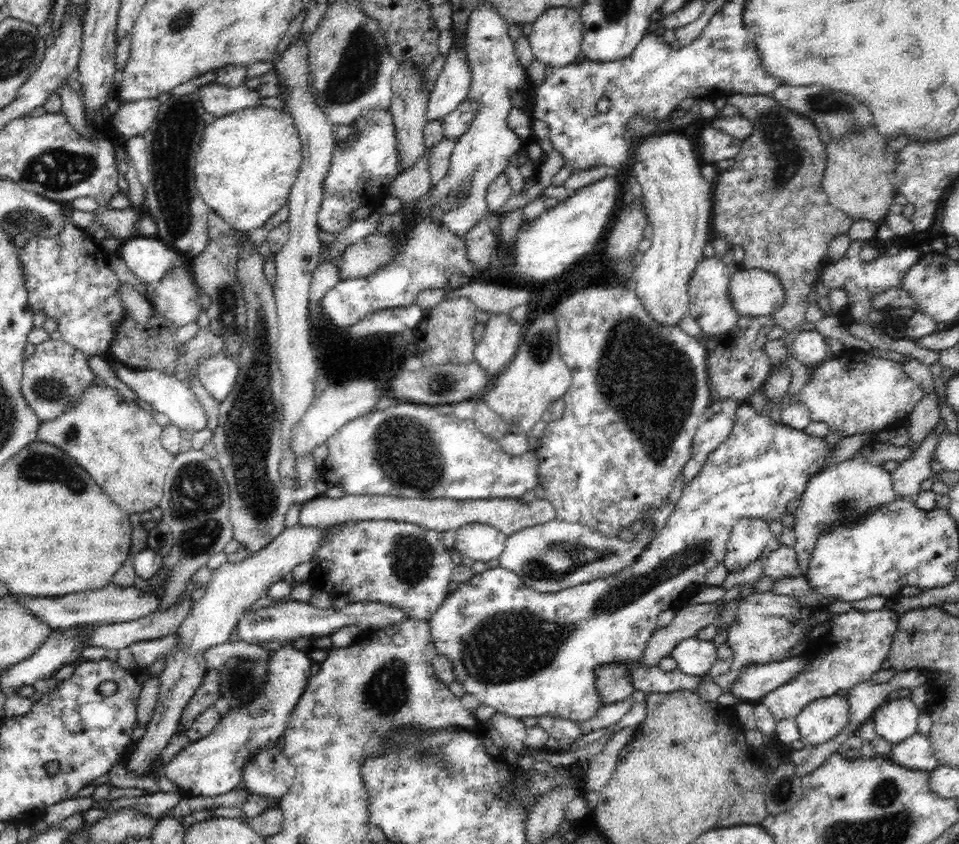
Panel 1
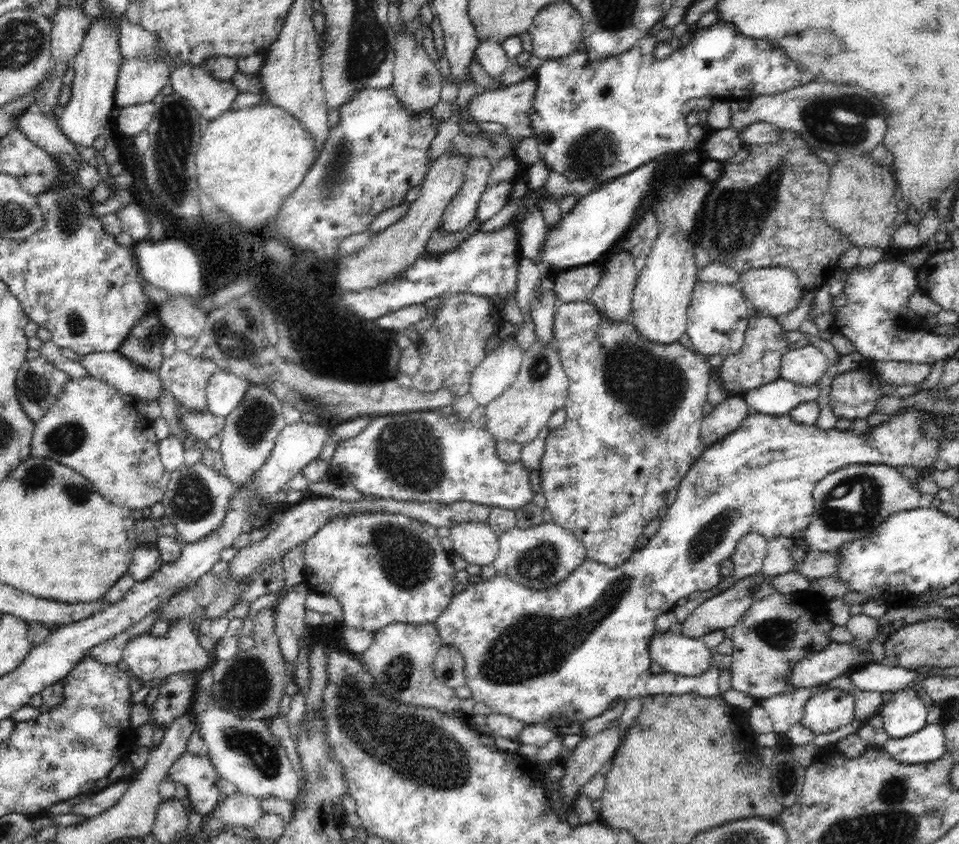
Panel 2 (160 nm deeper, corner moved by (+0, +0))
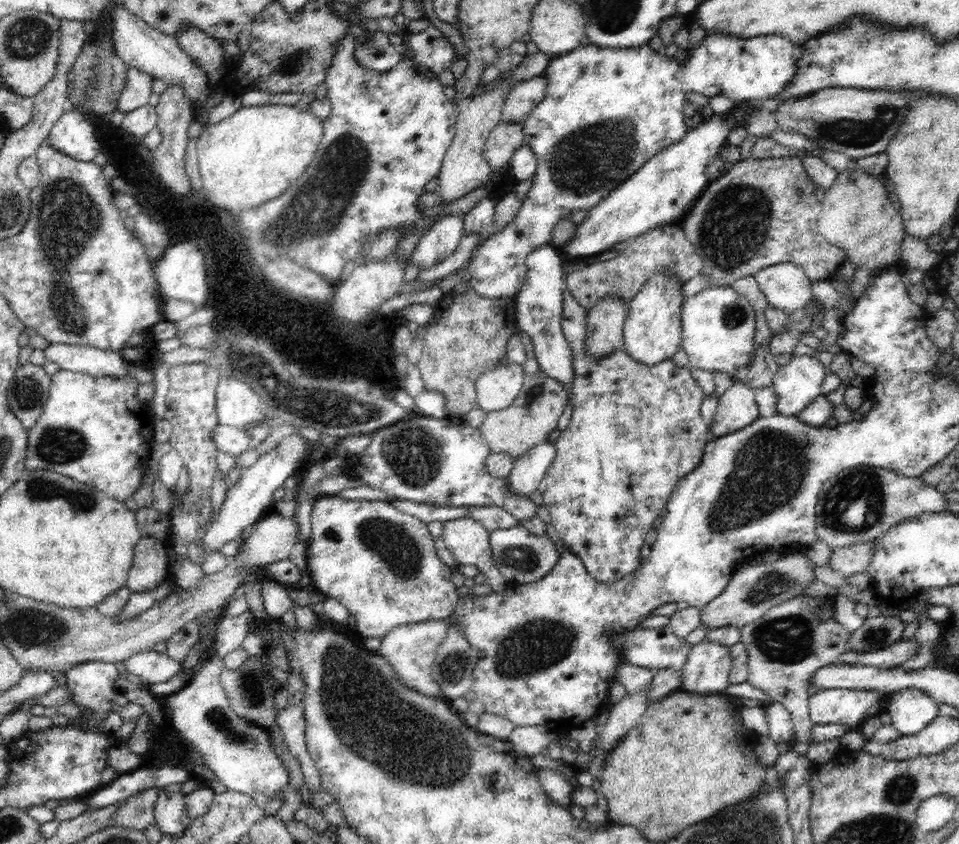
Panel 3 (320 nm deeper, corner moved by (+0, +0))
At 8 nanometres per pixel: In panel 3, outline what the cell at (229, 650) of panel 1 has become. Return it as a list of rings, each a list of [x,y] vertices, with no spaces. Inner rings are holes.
[[[153,648],[144,650],[144,652],[136,652],[123,663],[128,674],[140,676],[147,686],[166,682],[183,669],[182,662],[168,657],[166,652],[158,653]]]

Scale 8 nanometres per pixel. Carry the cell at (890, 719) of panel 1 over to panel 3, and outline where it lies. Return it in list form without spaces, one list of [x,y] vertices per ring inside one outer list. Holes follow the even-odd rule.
[[[917,688],[902,689],[898,692],[893,692],[886,697],[888,706],[885,712],[891,716],[891,724],[899,733],[903,735],[913,735],[920,730],[926,728],[934,718],[938,716],[939,704],[930,698],[928,694]]]

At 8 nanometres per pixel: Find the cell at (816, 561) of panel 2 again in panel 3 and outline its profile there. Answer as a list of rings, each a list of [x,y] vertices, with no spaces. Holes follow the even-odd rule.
[[[872,539],[834,550],[828,567],[840,572],[842,576],[847,578],[857,573],[866,573],[866,568],[874,556],[876,542],[878,539]]]

